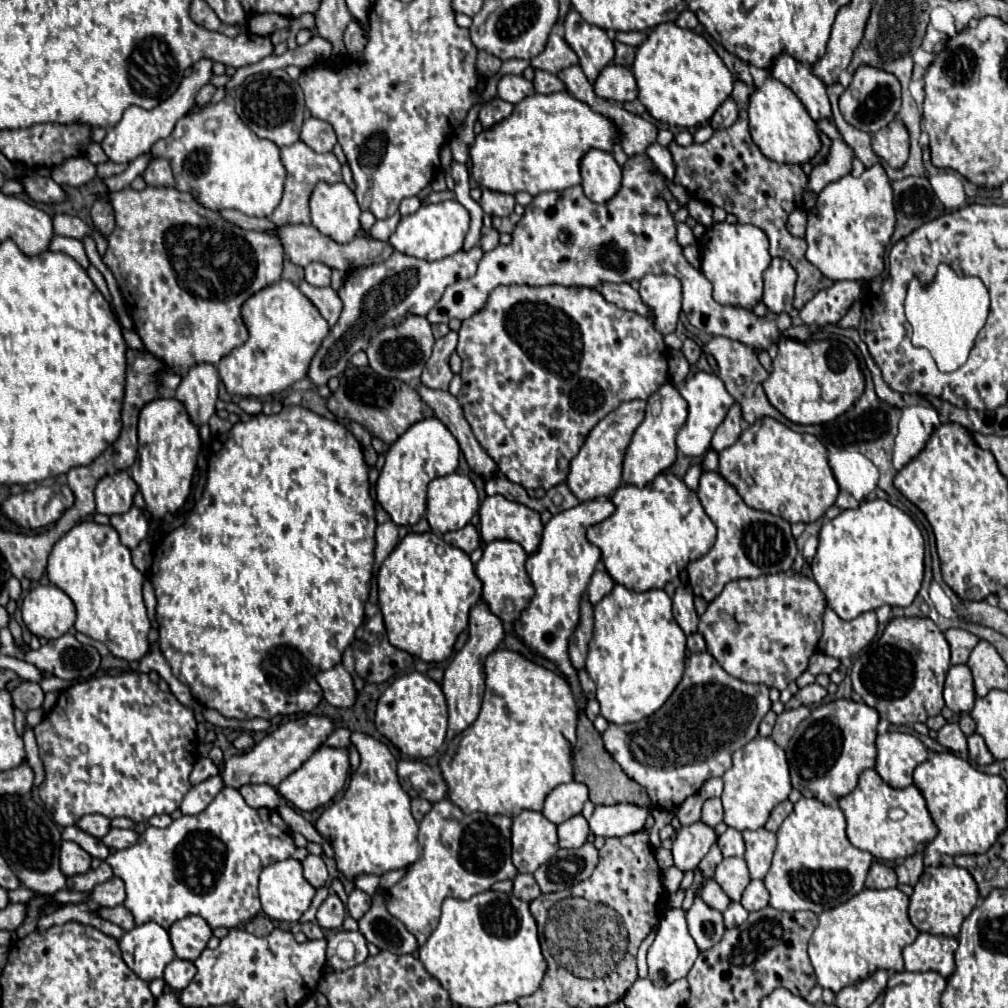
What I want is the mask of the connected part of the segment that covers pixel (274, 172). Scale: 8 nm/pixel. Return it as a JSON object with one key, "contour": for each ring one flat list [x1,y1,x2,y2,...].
{"contour":[[230,94,218,104,212,104,212,106,206,104,202,106,200,112,186,114,182,120,178,120,174,132,168,138,158,140,150,152,154,158,168,158,172,162,176,188,180,192,190,192,198,196,198,202,206,204,206,208,214,208,214,210,234,208,248,216,268,218,282,198,286,170,282,168,282,162,280,162,280,150,274,142,258,138,240,120,240,116,234,112,234,98]]}

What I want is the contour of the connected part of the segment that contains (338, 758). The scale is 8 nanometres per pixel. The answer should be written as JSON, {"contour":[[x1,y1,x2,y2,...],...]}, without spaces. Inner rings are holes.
{"contour":[[322,746,296,772,292,772,286,780,282,780,278,790,300,812,314,812,316,808,326,806,328,802,334,800,334,796,344,788,348,772,350,772,348,752,346,750,338,750,338,748]]}

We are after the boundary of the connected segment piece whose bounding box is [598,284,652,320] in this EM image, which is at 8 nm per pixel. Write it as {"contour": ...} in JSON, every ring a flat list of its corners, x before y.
{"contour":[[602,284,602,286,598,286,598,292,602,292,604,298,610,300,612,304,618,304,618,308,632,310,632,312,652,320,650,308,642,302,638,290,634,290,630,284]]}

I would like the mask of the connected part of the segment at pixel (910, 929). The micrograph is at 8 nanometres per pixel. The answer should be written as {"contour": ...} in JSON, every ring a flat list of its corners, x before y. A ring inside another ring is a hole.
{"contour":[[864,888,848,902,832,910,824,910,818,916,818,926,808,944,808,956,816,970,818,984,832,992,840,992,876,970,902,972,902,950,918,936,918,930,908,918,908,900,910,898,898,888]]}

